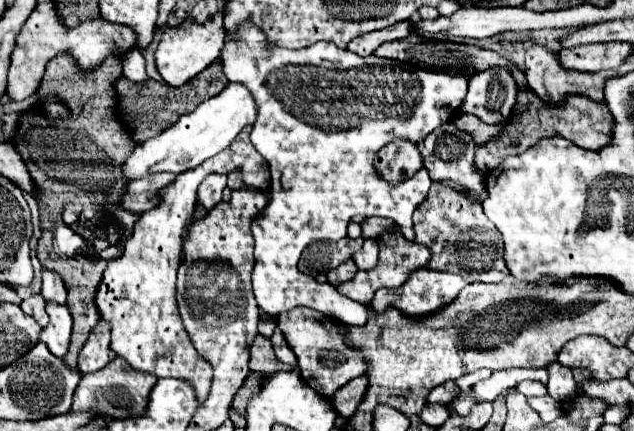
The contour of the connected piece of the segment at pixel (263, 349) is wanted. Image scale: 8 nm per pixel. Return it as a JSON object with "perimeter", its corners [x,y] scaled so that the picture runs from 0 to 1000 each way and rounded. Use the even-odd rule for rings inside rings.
{"perimeter":[[[404,777],[397,800],[394,800],[394,856],[397,861],[454,861],[454,852],[448,852],[448,842],[442,842],[435,833],[432,819],[426,819],[426,787],[420,787],[416,777]]]}

